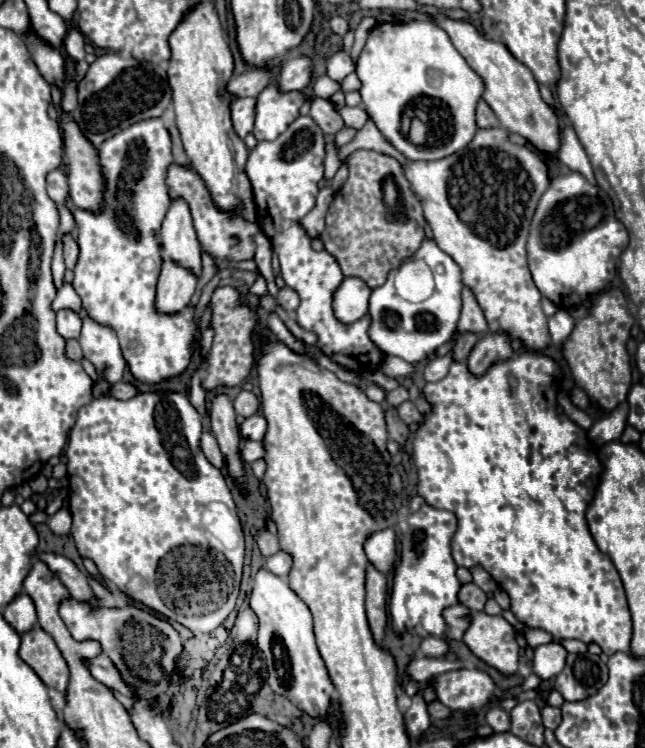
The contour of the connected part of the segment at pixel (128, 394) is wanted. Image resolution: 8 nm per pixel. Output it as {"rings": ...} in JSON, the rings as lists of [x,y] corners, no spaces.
{"rings":[[[116,382],[112,386],[112,392],[108,396],[114,396],[118,400],[128,400],[128,398],[134,398],[138,394],[136,386],[134,384],[128,384],[128,382]]]}

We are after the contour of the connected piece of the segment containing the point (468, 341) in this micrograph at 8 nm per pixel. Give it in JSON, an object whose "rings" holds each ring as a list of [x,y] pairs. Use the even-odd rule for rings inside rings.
{"rings":[[[468,332],[468,334],[460,336],[460,338],[456,340],[454,348],[452,348],[452,360],[454,360],[454,362],[464,362],[464,360],[468,358],[470,350],[474,348],[476,340],[478,340],[478,334],[470,334],[470,332]]]}

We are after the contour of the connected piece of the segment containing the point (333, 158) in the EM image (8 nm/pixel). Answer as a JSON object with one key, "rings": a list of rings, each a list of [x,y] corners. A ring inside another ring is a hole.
{"rings":[[[328,142],[326,144],[326,160],[324,160],[324,180],[332,180],[334,178],[334,174],[336,174],[336,170],[338,170],[338,166],[340,166],[340,160],[338,160],[338,150],[334,148],[334,144],[332,142]]]}

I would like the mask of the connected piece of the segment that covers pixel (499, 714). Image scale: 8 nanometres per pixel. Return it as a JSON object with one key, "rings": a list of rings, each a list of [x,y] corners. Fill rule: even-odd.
{"rings":[[[492,708],[486,714],[486,722],[492,726],[494,732],[508,732],[510,730],[510,716],[502,708]]]}

